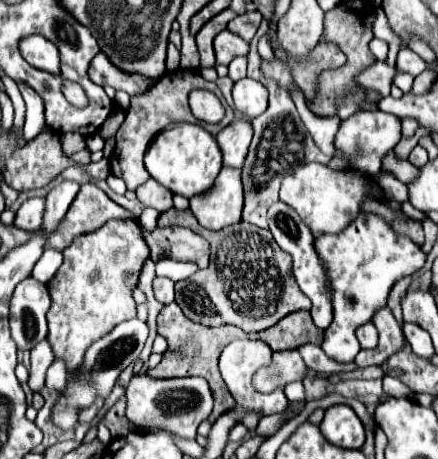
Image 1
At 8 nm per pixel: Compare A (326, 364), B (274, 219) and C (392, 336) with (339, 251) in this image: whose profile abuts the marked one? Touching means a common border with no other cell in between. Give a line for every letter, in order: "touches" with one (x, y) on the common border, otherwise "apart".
A: touches (333, 359)
B: touches (324, 282)
C: touches (378, 311)

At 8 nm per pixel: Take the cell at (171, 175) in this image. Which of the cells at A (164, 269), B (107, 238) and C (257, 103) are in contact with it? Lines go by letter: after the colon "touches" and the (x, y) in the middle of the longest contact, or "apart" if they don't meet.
A: apart
B: apart
C: apart

